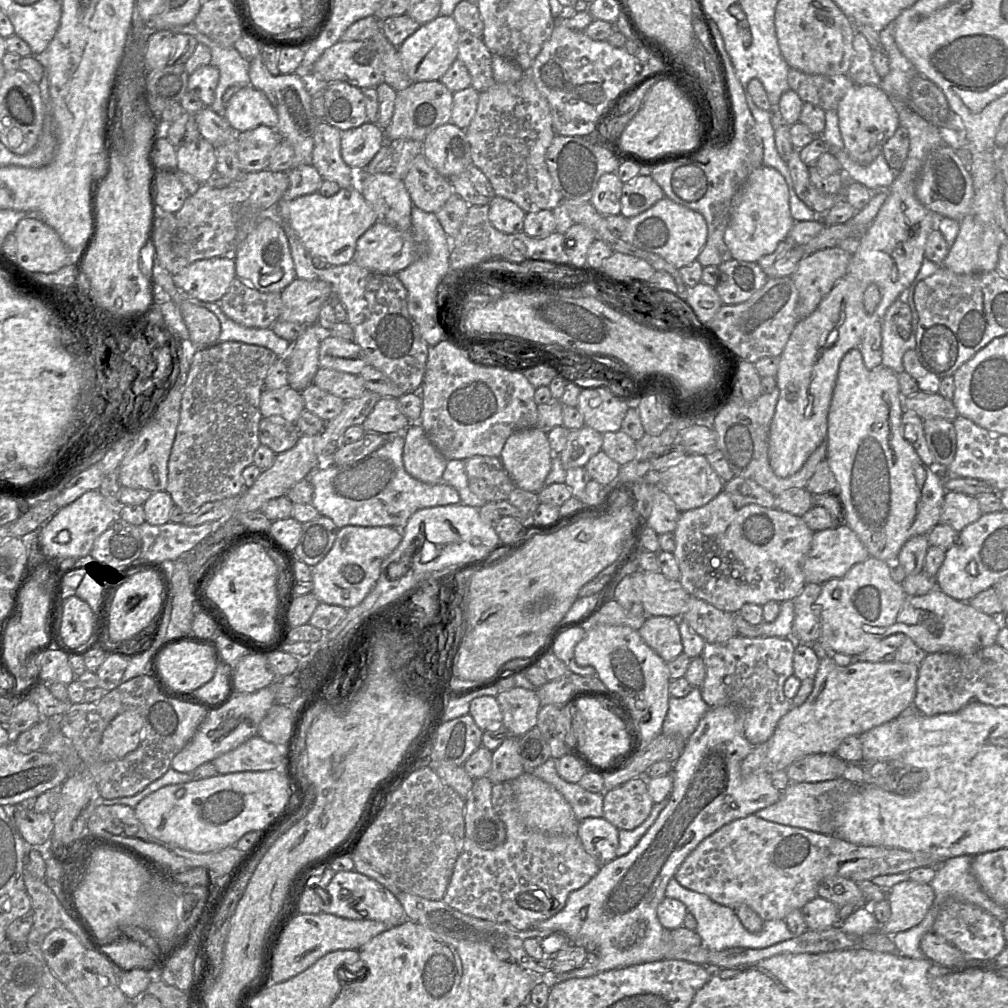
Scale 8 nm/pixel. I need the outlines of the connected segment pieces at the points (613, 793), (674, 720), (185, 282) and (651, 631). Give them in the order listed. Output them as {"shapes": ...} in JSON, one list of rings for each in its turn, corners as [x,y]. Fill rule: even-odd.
{"shapes":[[[[639,777],[631,779],[608,792],[603,793],[603,817],[619,830],[633,830],[649,816],[654,805],[647,786],[647,779]]],[[[692,687],[691,692],[682,698],[670,696],[662,733],[688,740],[709,709],[710,707],[702,698],[699,687]]],[[[232,255],[197,260],[173,277],[176,286],[191,297],[204,302],[219,302],[236,277],[235,261]]],[[[669,616],[647,617],[638,633],[666,663],[683,652],[679,619]]]]}

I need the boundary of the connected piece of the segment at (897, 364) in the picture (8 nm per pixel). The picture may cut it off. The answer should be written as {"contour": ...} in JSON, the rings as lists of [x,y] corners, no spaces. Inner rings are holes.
{"contour":[[[910,286],[905,293],[909,293],[911,305],[914,306],[911,320],[911,330],[908,338],[903,338],[898,333],[898,326],[894,316],[904,304],[904,294],[895,300],[887,309],[884,316],[881,332],[882,365],[892,369],[899,374],[903,371],[902,358],[906,351],[915,349],[916,332],[918,326],[918,312],[914,304],[913,286]]]}

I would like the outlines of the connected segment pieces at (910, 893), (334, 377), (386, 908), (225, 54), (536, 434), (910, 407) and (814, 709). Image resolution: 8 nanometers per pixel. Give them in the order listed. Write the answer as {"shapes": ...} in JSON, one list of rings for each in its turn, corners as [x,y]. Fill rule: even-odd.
{"shapes":[[[[910,879],[899,882],[887,890],[890,905],[890,917],[886,923],[878,925],[877,932],[895,935],[919,924],[934,903],[934,891],[929,883],[920,884]]],[[[326,368],[317,370],[312,383],[345,401],[358,398],[366,391],[358,375]]],[[[340,871],[335,874],[328,885],[330,902],[323,905],[322,912],[352,920],[376,920],[397,926],[408,919],[398,899],[376,880],[352,871]]],[[[194,22],[176,27],[166,27],[173,34],[183,33],[193,36],[198,43],[203,43],[211,51],[210,64],[219,71],[219,81],[214,93],[214,101],[210,108],[218,113],[224,113],[223,95],[230,86],[244,87],[250,85],[250,61],[243,58],[234,48],[226,48],[213,41],[195,26]]],[[[537,427],[513,433],[504,444],[500,460],[516,487],[539,493],[552,467],[547,433]]],[[[918,391],[917,393],[901,398],[903,413],[912,412],[922,420],[943,418],[953,422],[957,411],[951,400],[937,393]]],[[[832,655],[821,659],[814,678],[813,690],[807,700],[798,707],[792,707],[779,720],[774,733],[766,742],[754,746],[741,764],[743,773],[760,768],[772,774],[785,770],[793,762],[811,754],[834,754],[846,737],[860,736],[874,727],[897,718],[908,707],[914,706],[918,672],[918,665],[901,663],[894,660],[894,657],[876,663],[856,660],[849,666],[837,665]]]]}

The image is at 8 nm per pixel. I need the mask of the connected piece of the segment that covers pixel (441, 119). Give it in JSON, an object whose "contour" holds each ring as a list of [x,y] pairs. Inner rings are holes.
{"contour":[[[440,81],[414,82],[408,88],[397,92],[394,113],[390,124],[383,130],[385,139],[411,139],[422,142],[439,126],[451,120],[453,93]]]}

